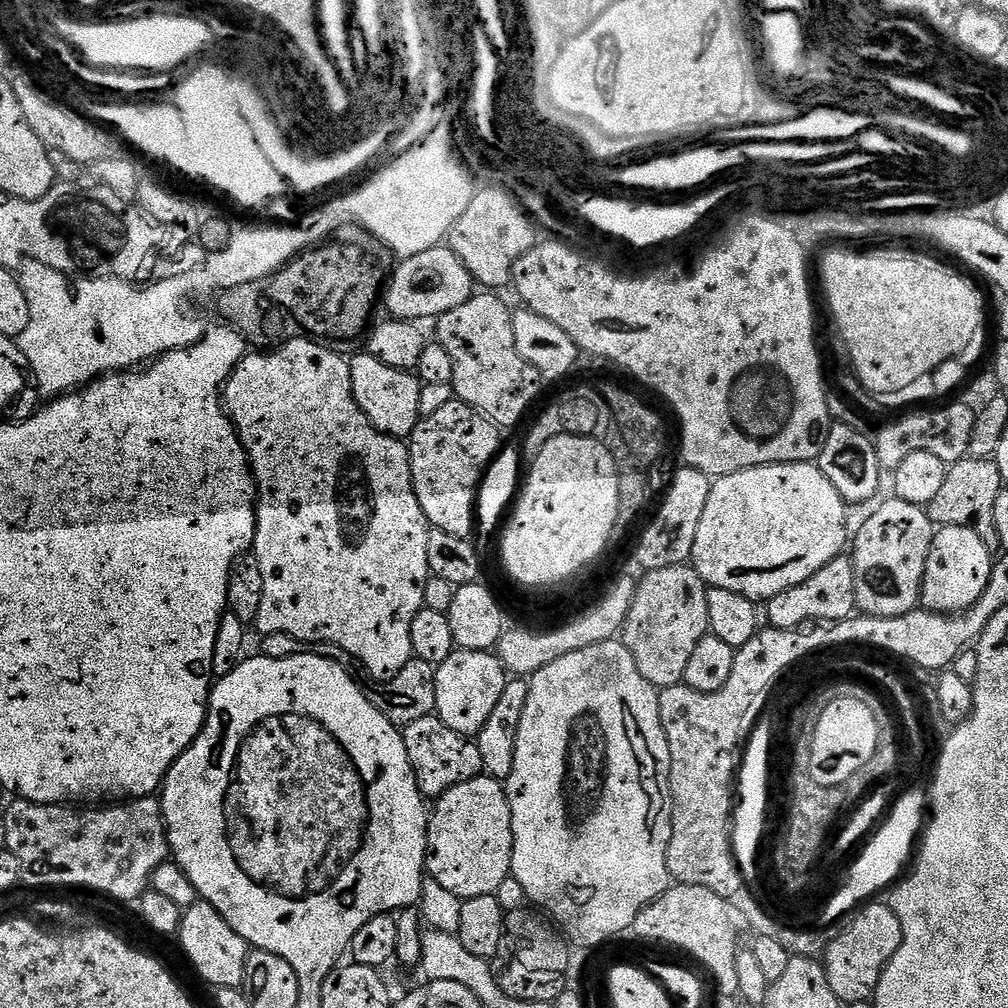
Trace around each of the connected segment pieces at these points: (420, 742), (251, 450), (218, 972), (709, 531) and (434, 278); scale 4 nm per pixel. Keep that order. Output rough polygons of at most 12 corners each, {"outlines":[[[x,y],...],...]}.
{"outlines":[[[435,714],[403,729],[418,790],[438,798],[484,772],[475,739]],[[313,339],[224,383],[255,631],[373,681],[430,579],[407,447]],[[198,902],[179,940],[213,989],[243,985],[250,945]],[[819,463],[713,479],[691,567],[757,602],[845,551]],[[447,246],[398,266],[386,284],[389,317],[445,316],[474,294]]]}

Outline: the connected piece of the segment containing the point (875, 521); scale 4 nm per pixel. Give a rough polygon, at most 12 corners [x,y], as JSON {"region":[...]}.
{"region":[[899,498],[850,544],[856,606],[898,618],[922,604],[938,528]]}

